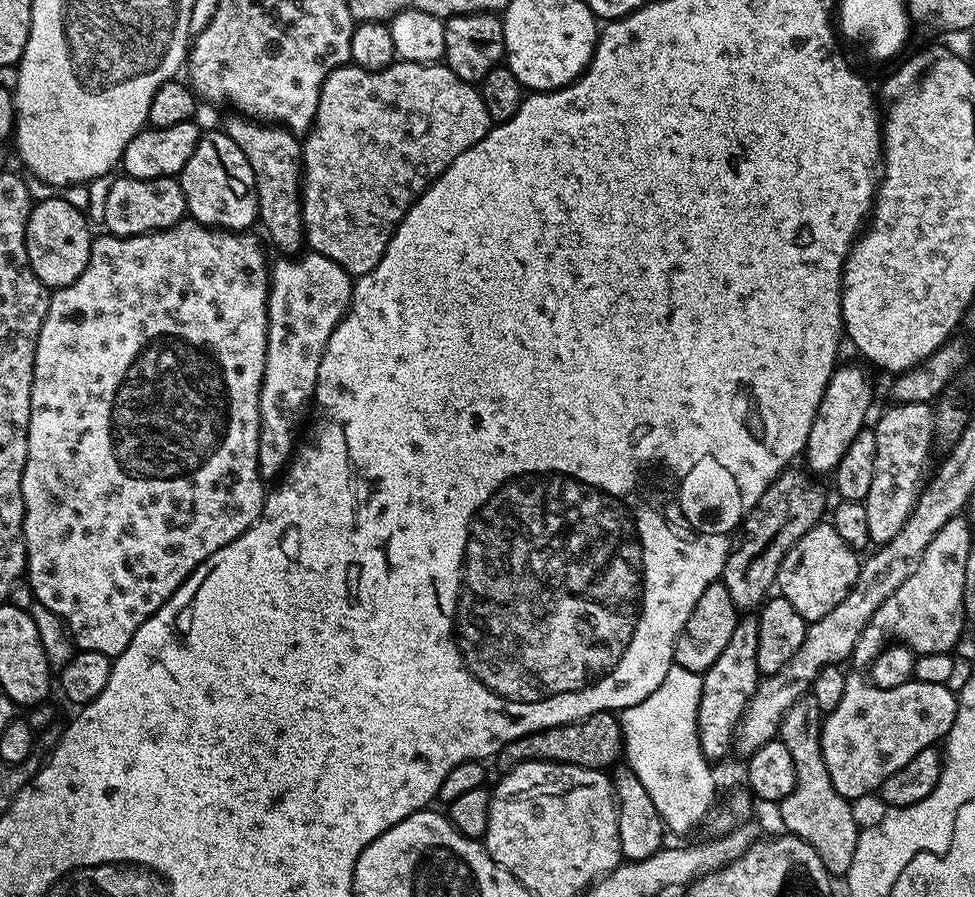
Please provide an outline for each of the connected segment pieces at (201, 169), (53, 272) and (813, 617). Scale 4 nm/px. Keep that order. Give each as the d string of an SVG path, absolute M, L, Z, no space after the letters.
M205 131L194 146L194 154L186 158L186 166L182 166L178 179L188 207L187 215L199 224L229 232L242 232L251 229L252 223L257 223L260 211L254 170L250 170L246 154L238 150L238 139L235 135Z
M44 200L33 203L32 212L28 216L26 226L26 250L30 258L30 266L38 279L49 290L70 286L86 270L86 262L90 258L90 250L94 232L88 229L88 220L68 200Z
M821 522L794 542L778 570L775 587L779 595L784 596L798 614L802 614L805 622L814 622L822 618L822 614L830 614L830 610L846 598L858 578L861 563L858 553L838 538L838 530L834 530L831 523Z

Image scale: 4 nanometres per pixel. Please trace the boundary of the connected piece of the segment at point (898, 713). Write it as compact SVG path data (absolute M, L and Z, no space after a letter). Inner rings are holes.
M915 678L907 680L902 686L893 688L876 688L876 696L855 696L851 691L842 694L842 702L834 706L834 710L823 717L820 730L820 745L826 762L826 770L830 770L830 782L834 782L834 790L842 794L850 802L857 802L863 796L875 793L894 774L894 770L902 770L918 750L939 745L947 737L956 721L955 691L951 692L948 684L922 682Z

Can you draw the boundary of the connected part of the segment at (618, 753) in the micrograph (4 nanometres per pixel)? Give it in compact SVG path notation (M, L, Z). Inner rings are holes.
M599 712L587 716L584 720L575 720L572 724L559 724L553 728L526 734L502 746L502 750L494 757L494 763L500 767L501 773L509 772L511 768L522 762L554 762L608 770L617 763L616 759L621 759L623 756L624 735L620 729L619 719L611 712Z

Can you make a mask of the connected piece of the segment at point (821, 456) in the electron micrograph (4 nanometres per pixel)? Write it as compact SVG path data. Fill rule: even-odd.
M848 364L837 367L833 372L826 390L822 394L822 402L814 414L814 422L810 426L808 443L804 446L803 459L808 459L807 471L835 473L838 462L842 462L842 454L850 447L850 442L858 438L868 416L868 407L872 404L872 384L868 376L860 368Z

